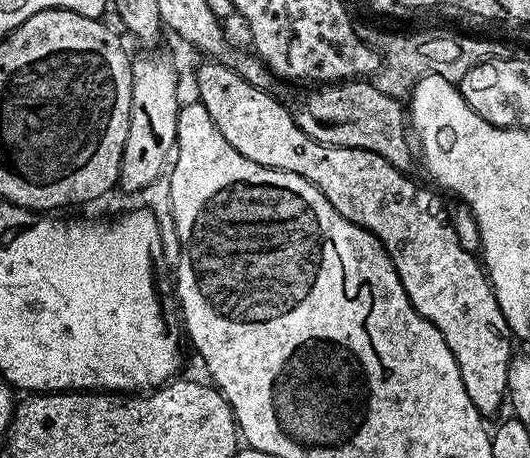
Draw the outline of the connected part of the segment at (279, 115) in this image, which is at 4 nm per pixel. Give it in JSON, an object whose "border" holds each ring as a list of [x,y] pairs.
{"border":[[[208,59],[205,62],[196,73],[195,96],[204,104],[206,111],[210,111],[210,119],[214,119],[214,127],[222,131],[226,143],[230,143],[238,155],[246,155],[246,159],[262,167],[290,171],[306,179],[322,191],[338,215],[373,233],[394,263],[398,279],[402,279],[402,287],[412,306],[427,321],[434,323],[438,331],[442,331],[442,339],[446,339],[446,347],[450,347],[458,363],[458,371],[462,371],[462,383],[466,383],[466,395],[470,395],[474,407],[478,407],[478,411],[485,415],[498,412],[500,404],[505,404],[508,395],[508,372],[514,356],[512,329],[506,323],[506,315],[502,315],[502,307],[498,307],[496,293],[492,290],[483,264],[477,254],[475,257],[460,242],[455,227],[448,222],[444,214],[445,198],[435,188],[423,189],[415,185],[407,172],[396,169],[386,159],[382,159],[382,155],[374,155],[374,151],[318,143],[308,137],[302,127],[298,127],[291,108],[287,104],[284,106],[278,98],[271,97],[268,89],[259,89],[254,87],[254,83],[246,83],[246,79],[242,79],[242,75],[238,75],[231,64],[223,65],[223,60]]]}

